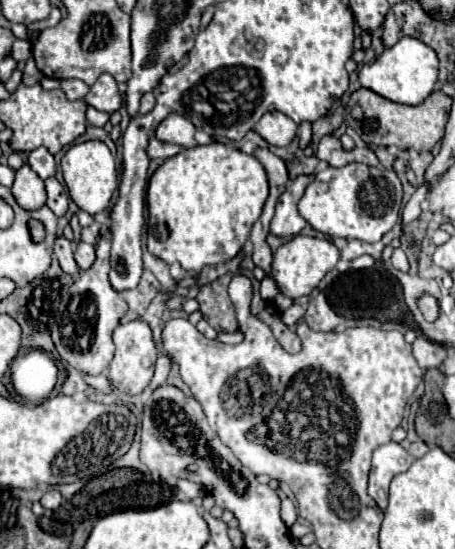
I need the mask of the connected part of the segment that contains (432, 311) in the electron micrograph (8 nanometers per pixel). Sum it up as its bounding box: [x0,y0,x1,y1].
[419,296,437,322]

